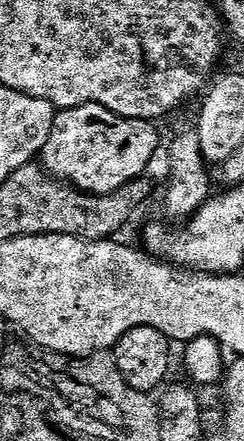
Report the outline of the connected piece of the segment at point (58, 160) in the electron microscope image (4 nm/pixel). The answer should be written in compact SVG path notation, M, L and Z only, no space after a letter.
M93 102L59 111L42 151L42 165L53 178L71 184L86 194L113 194L127 182L145 177L147 170L144 169L151 164L152 157L160 146L160 134L152 126L155 125L151 121L123 118Z

